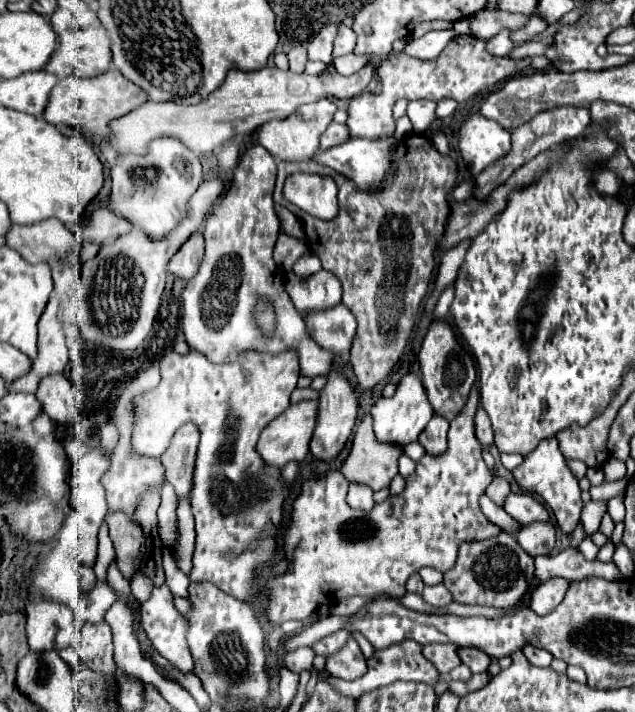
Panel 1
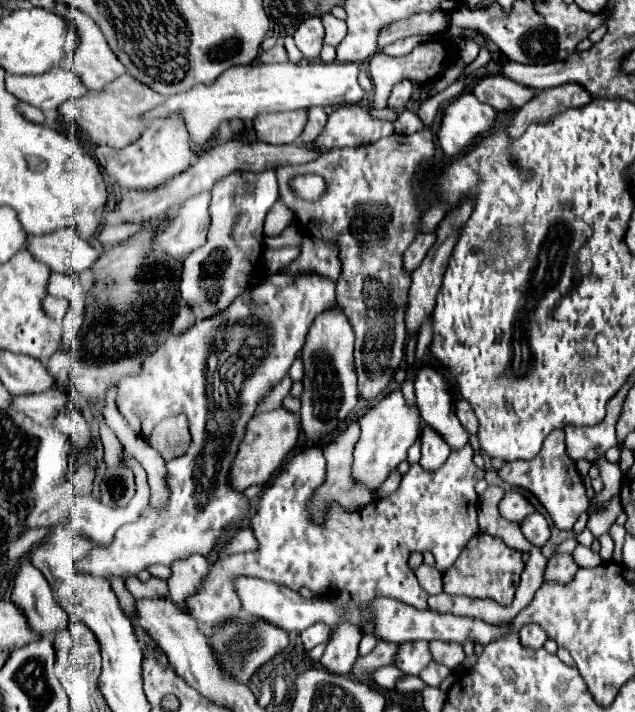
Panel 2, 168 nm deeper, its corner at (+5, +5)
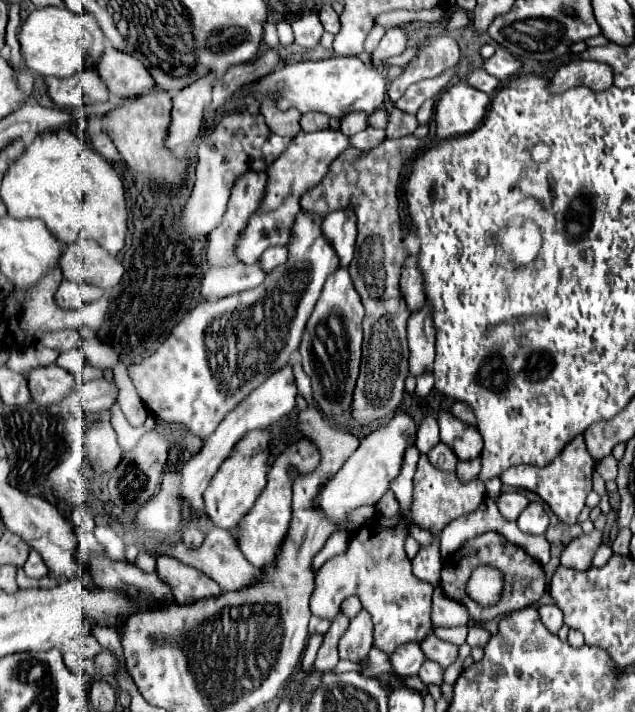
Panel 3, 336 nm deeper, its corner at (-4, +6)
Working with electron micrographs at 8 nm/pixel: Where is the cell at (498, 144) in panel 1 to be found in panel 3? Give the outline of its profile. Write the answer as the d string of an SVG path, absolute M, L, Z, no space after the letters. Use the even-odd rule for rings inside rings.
M456 83L446 89L436 105L436 135L438 139L452 139L468 135L486 117L490 97L476 91L468 83Z

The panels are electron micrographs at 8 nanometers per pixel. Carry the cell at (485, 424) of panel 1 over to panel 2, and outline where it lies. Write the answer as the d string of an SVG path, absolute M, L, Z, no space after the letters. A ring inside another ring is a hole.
M459 398L459 400L455 402L455 412L457 412L457 418L459 418L459 422L463 424L463 428L465 428L469 434L475 434L477 428L479 428L479 424L477 424L473 412L471 412L471 404L467 404L467 400Z

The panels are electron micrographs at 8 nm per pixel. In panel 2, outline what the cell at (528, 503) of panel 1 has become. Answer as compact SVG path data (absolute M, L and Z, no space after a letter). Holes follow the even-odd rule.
M505 492L503 500L499 502L499 514L509 522L519 522L531 512L535 512L535 508L519 492Z

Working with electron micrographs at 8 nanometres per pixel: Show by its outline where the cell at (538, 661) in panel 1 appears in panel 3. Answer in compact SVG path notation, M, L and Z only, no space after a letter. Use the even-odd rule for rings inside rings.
M544 605L544 607L538 609L538 613L540 613L540 619L542 619L544 627L546 627L548 631L552 631L554 635L556 635L556 633L560 631L560 627L564 625L564 621L562 621L562 611L560 611L556 605Z

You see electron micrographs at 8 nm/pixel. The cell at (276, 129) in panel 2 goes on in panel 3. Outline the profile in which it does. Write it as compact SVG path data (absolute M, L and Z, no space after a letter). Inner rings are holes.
M270 99L262 101L260 113L264 115L268 127L282 137L294 137L300 131L300 111L298 109L288 109L288 111L280 111L274 107L274 103Z

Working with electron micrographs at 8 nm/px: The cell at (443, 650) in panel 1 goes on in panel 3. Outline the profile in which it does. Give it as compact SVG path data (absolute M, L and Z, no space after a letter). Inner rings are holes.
M404 643L390 655L390 663L392 663L394 671L404 677L418 675L424 661L426 661L426 657L420 651L418 643Z

